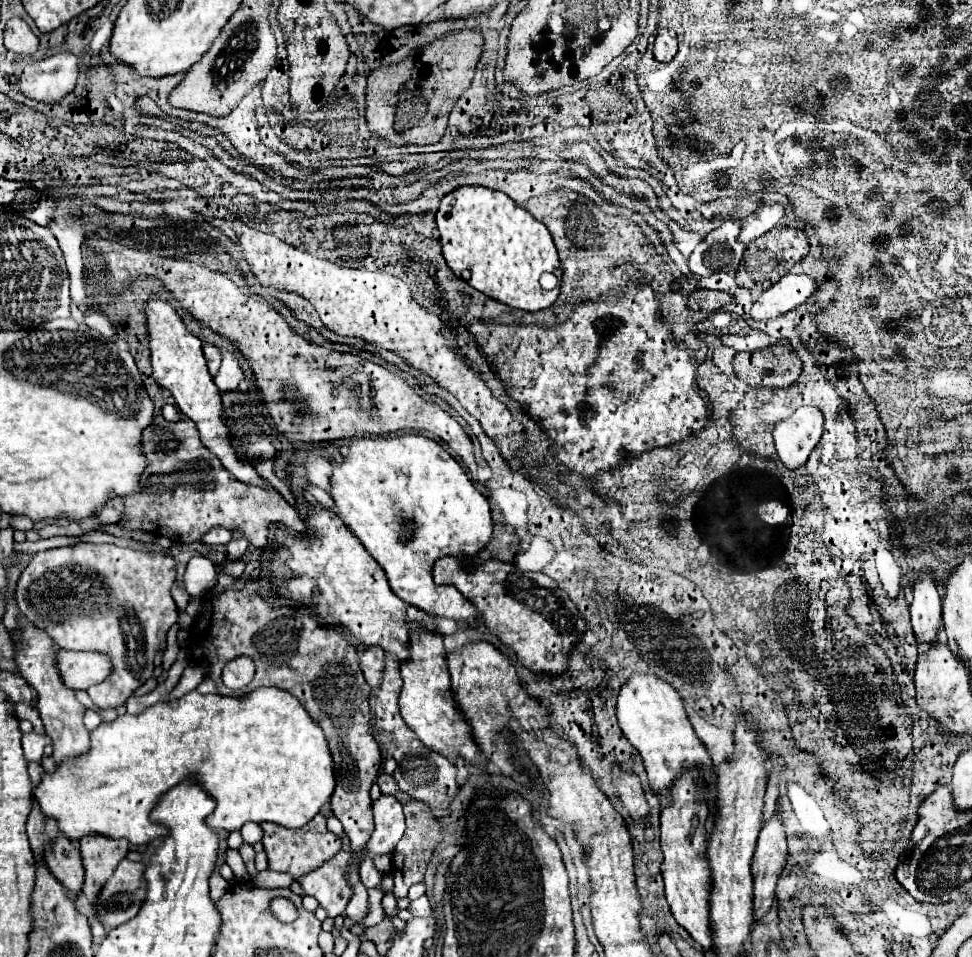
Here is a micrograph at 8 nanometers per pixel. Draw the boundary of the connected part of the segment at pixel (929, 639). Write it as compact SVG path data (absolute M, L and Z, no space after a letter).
M923 572L913 584L911 624L919 644L935 644L939 640L939 632L943 628L941 596L927 572Z

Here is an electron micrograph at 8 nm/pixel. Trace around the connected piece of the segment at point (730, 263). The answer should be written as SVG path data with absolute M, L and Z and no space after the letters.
M727 220L717 230L709 232L703 238L693 254L689 256L689 270L697 276L711 276L715 272L731 272L737 270L745 244L737 240L739 222Z

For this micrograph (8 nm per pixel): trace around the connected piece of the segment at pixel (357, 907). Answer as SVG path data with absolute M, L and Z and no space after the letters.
M349 866L349 882L351 882L355 894L353 894L353 898L349 900L347 916L349 916L351 920L359 922L359 920L367 914L367 906L369 906L369 904L367 904L367 890L365 890L365 886L361 884L359 872L357 872L355 866Z

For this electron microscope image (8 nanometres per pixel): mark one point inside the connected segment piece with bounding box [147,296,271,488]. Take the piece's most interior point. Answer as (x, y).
(178, 364)

